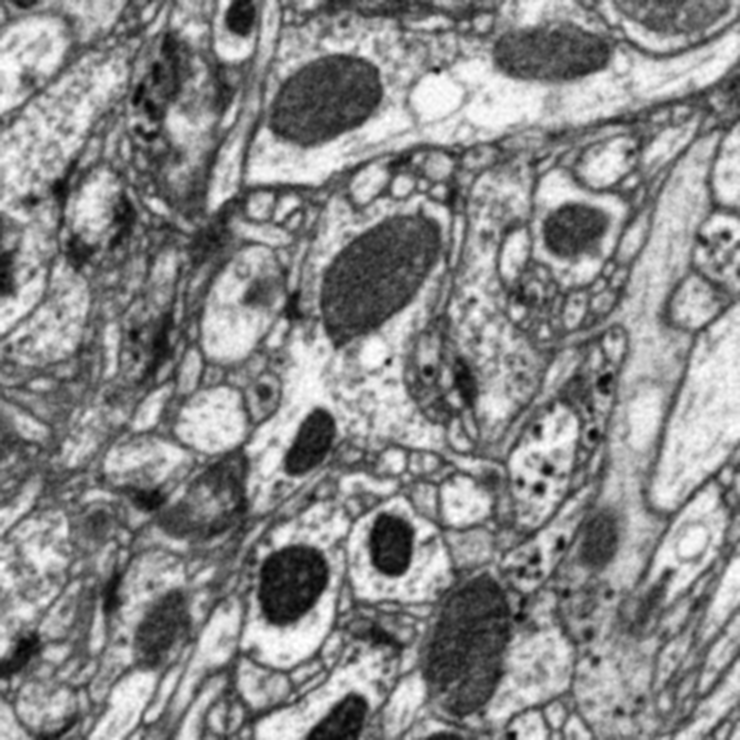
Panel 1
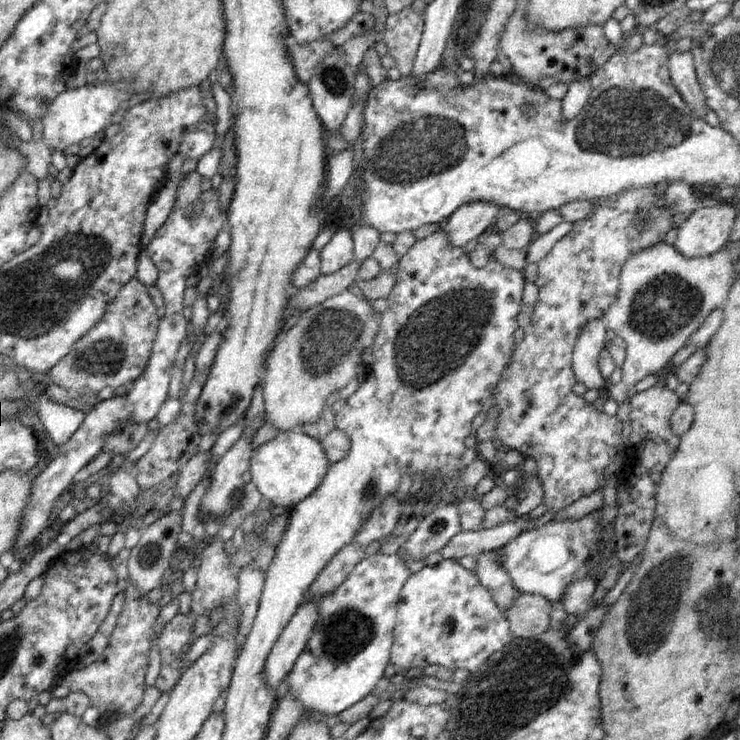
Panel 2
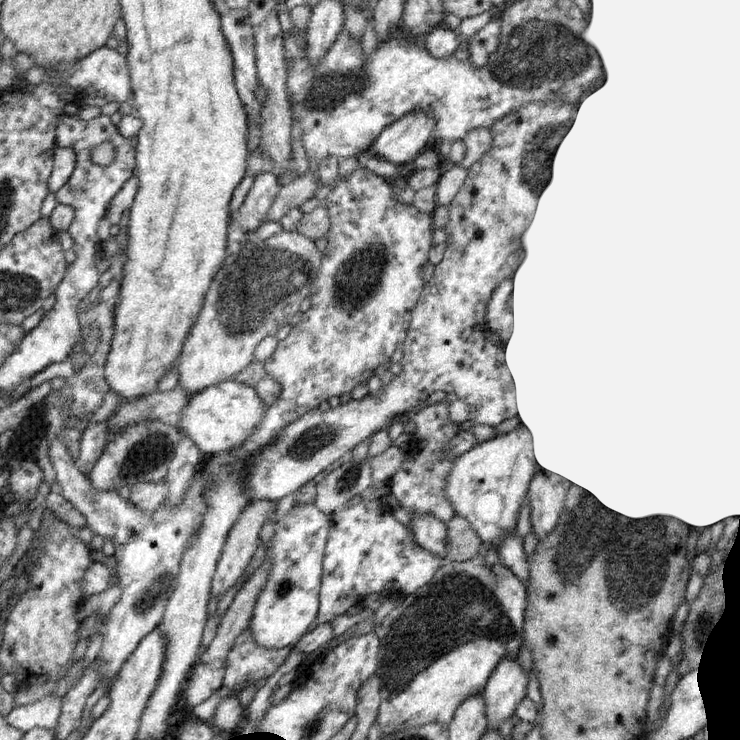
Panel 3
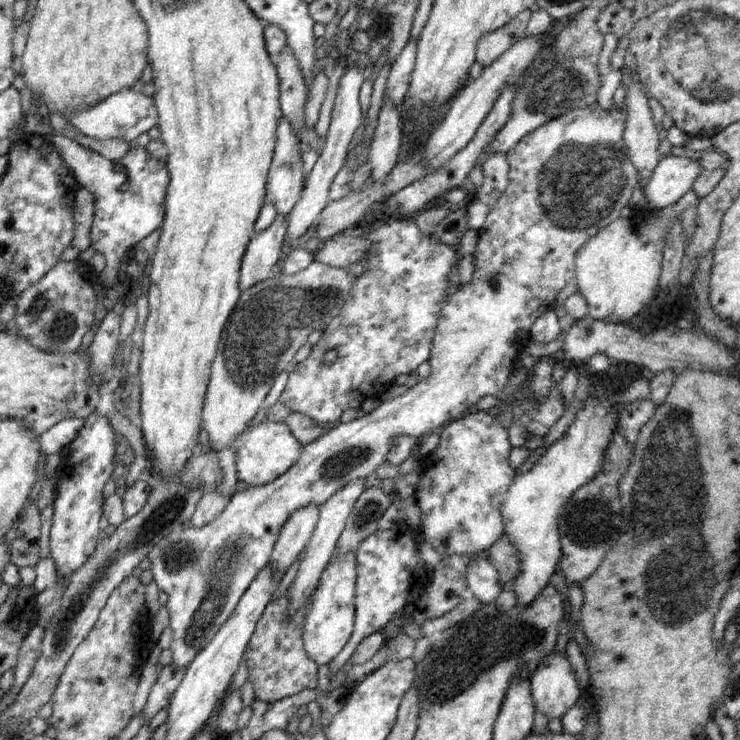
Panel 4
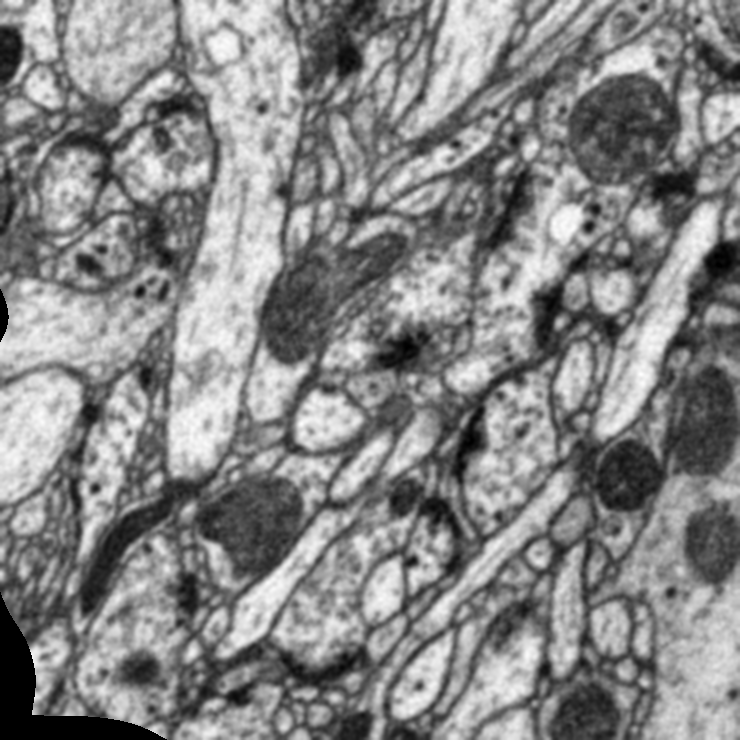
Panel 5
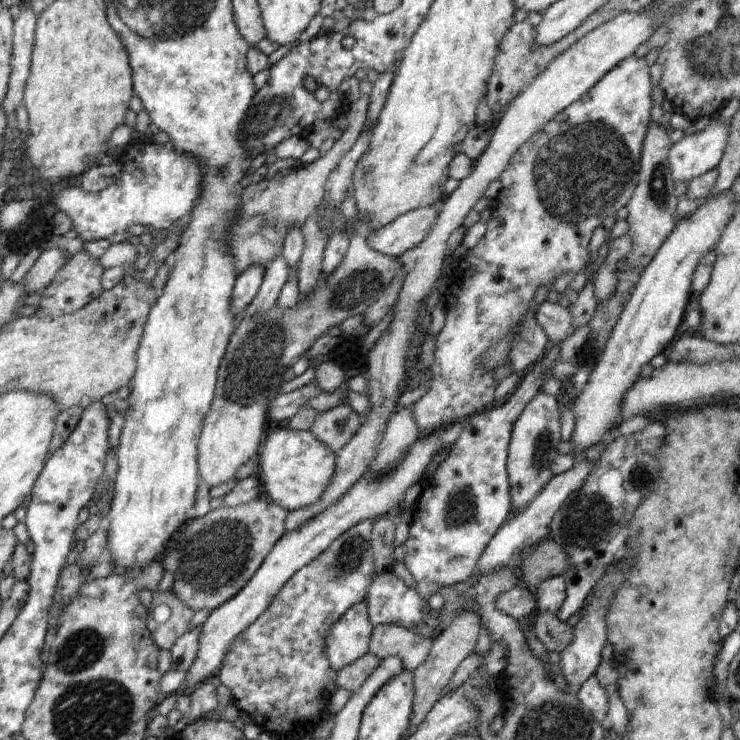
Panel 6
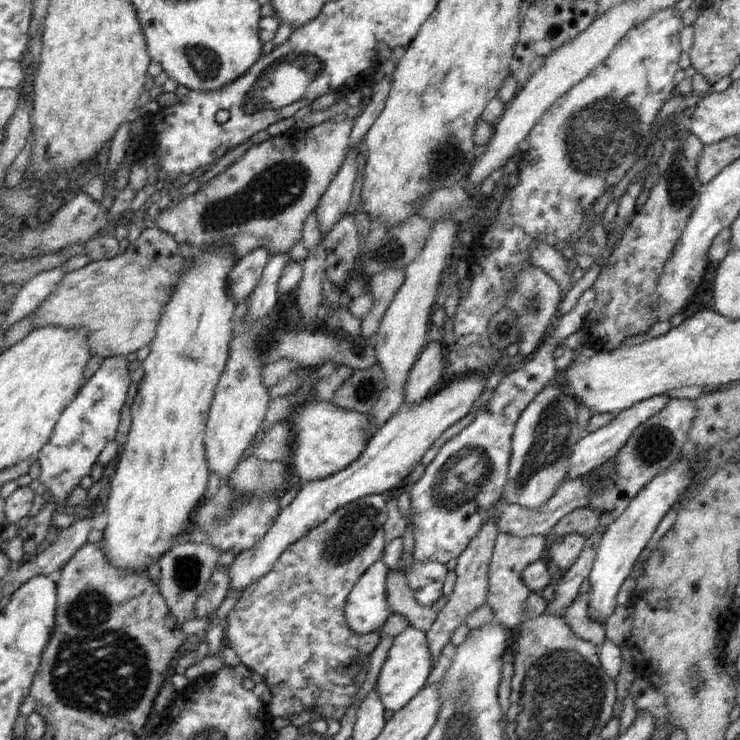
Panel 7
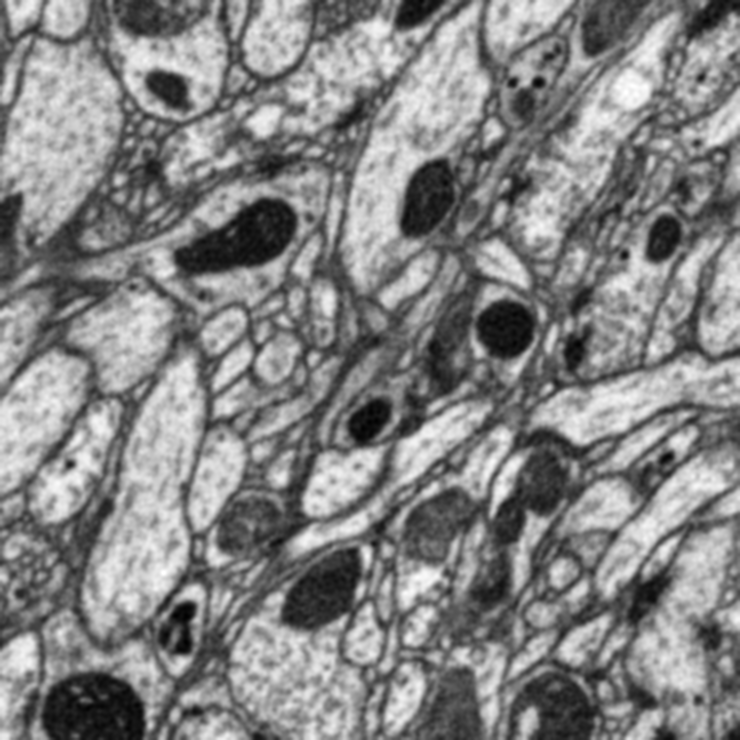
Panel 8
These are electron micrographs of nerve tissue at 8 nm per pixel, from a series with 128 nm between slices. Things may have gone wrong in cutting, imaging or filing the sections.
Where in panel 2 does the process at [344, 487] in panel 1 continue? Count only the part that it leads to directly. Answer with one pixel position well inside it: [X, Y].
[466, 543]

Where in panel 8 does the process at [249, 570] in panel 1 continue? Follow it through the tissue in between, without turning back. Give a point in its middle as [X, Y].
[363, 644]

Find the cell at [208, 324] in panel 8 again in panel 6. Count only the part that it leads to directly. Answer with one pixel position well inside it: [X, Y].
[248, 285]

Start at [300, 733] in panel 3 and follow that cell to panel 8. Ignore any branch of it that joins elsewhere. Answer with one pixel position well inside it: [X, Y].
[409, 684]

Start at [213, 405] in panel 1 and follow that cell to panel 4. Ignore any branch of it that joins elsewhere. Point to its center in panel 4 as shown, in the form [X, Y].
[267, 451]

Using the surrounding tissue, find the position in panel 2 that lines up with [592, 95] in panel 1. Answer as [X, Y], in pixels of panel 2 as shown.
[682, 170]

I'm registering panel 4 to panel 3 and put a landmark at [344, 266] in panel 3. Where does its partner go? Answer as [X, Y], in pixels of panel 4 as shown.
[361, 293]

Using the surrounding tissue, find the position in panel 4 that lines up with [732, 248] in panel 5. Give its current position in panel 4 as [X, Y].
[693, 296]

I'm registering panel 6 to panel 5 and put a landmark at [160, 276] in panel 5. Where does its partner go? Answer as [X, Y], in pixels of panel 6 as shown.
[120, 315]

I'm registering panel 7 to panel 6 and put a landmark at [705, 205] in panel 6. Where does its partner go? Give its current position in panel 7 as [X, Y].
[723, 174]

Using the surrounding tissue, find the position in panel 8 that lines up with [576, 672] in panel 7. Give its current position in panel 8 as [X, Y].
[567, 705]

